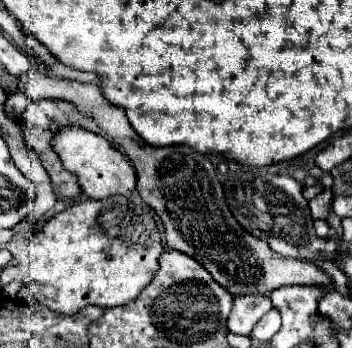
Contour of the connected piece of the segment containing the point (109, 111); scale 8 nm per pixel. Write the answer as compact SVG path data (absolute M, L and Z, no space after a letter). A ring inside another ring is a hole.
M30 72L27 77L27 95L29 95L31 101L39 101L39 99L67 99L67 101L75 103L81 111L91 113L95 123L133 161L133 167L137 171L137 191L143 197L143 201L147 205L151 205L157 211L157 215L161 217L161 221L165 225L165 231L167 231L167 247L183 251L183 253L191 255L193 259L197 259L213 275L213 279L221 287L225 287L233 297L237 297L237 295L251 295L251 293L269 295L273 289L279 289L283 285L315 285L315 287L333 289L333 283L327 277L327 273L321 273L315 265L311 265L307 261L299 261L299 259L293 259L293 257L283 257L283 255L271 251L267 243L259 241L257 237L251 237L251 233L247 233L235 221L233 213L227 207L227 201L225 201L225 195L223 195L223 187L221 187L221 183L217 179L215 167L213 167L213 163L209 161L207 155L201 155L201 153L197 153L197 151L193 151L191 147L185 147L185 145L171 145L171 147L151 147L151 145L147 145L131 129L123 109L111 105L103 97L103 93L101 93L101 89L97 85L79 83L79 81L59 81L59 79L53 79L53 77L40 72Z

